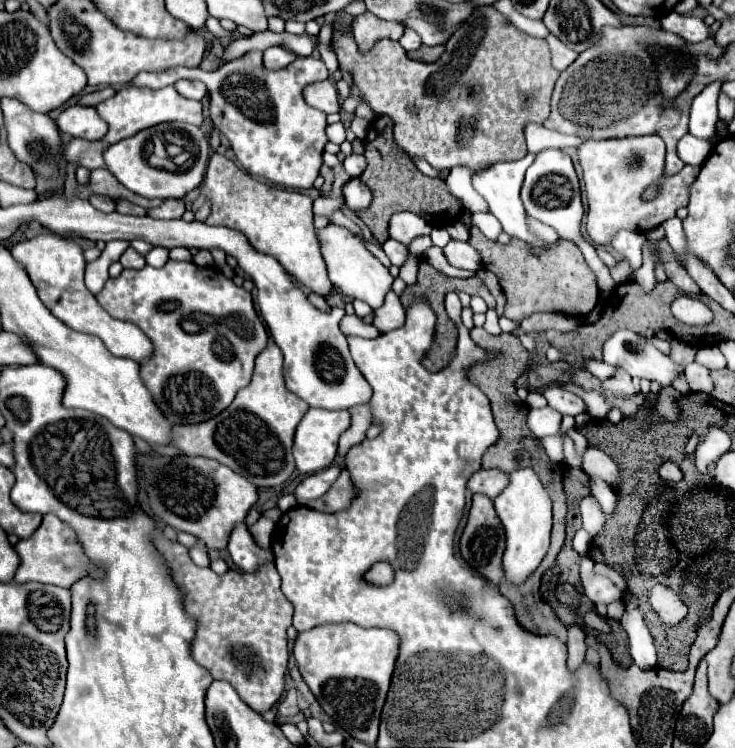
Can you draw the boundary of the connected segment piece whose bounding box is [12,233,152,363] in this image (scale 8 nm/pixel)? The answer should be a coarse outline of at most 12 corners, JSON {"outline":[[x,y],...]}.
{"outline":[[40,233],[14,245],[42,303],[116,357],[152,355],[134,323],[84,285],[84,251]]}

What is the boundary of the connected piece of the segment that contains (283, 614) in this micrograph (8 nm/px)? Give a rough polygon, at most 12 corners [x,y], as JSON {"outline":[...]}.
{"outline":[[156,535],[194,661],[256,713],[284,693],[292,603],[276,567],[220,577]]}

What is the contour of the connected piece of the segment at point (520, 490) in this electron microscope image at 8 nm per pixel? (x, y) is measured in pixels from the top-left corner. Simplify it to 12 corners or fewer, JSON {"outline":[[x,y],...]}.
{"outline":[[532,467],[494,499],[504,571],[522,583],[550,545],[552,501]]}

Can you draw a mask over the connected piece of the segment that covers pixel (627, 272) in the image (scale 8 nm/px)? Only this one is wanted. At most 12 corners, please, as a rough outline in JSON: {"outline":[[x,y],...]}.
{"outline":[[626,259],[610,269],[616,283],[632,277],[634,269]]}

